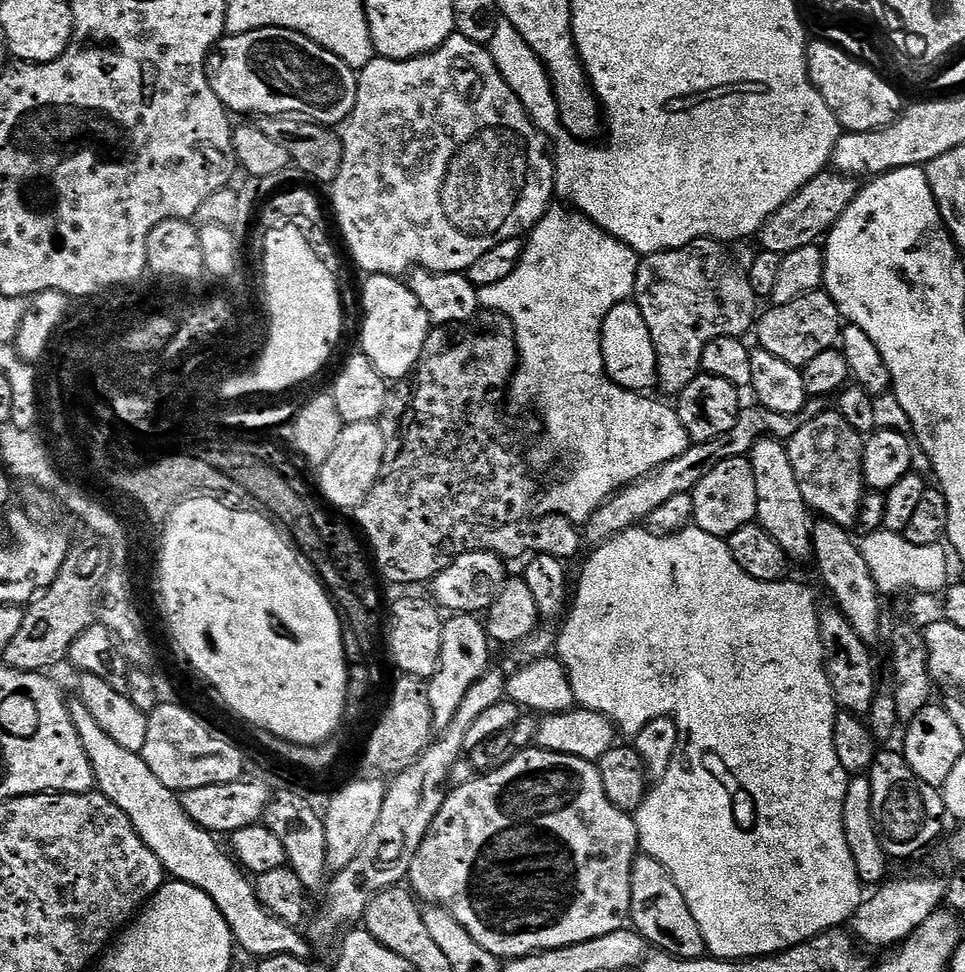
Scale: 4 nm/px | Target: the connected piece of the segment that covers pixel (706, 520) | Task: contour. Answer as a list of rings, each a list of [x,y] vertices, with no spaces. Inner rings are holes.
[[[748,456],[718,462],[718,466],[714,466],[690,493],[691,500],[695,527],[701,528],[706,534],[727,538],[734,534],[734,530],[742,530],[742,526],[753,523],[758,510],[758,489]]]

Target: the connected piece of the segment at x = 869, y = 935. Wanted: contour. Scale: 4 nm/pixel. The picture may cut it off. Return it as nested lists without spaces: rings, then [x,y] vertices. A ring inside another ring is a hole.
[[[908,876],[905,880],[889,879],[873,891],[876,893],[869,900],[868,897],[861,899],[858,910],[850,918],[851,931],[857,941],[869,949],[895,949],[913,939],[918,926],[922,926],[926,918],[941,911],[945,887],[943,879],[935,880],[932,876]]]

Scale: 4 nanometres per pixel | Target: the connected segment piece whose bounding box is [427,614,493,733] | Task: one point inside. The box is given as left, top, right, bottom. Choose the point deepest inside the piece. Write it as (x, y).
(466, 650)

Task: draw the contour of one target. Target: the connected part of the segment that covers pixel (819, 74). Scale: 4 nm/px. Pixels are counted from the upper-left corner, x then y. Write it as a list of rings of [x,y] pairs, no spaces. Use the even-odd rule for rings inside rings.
[[[812,44],[808,77],[814,90],[822,94],[826,106],[830,106],[834,118],[838,118],[844,132],[873,132],[888,128],[902,111],[900,92],[891,79],[877,80],[869,69],[828,45]]]

